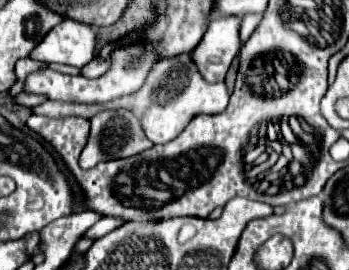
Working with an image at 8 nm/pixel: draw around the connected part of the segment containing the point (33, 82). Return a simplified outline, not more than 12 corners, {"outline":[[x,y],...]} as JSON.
{"outline":[[140,40],[114,50],[96,80],[44,68],[24,92],[104,104],[134,94],[160,58]]}

